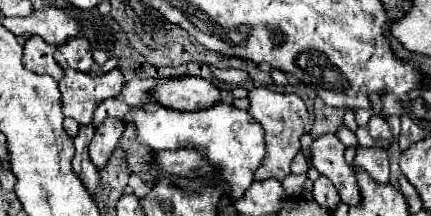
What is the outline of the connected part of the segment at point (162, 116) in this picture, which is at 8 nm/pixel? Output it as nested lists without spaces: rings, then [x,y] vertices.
[[[214,102],[206,110],[198,112],[176,112],[168,108],[148,112],[136,106],[124,116],[124,121],[134,123],[136,140],[152,150],[178,150],[184,146],[194,146],[198,152],[202,152],[206,162],[216,168],[216,176],[230,186],[232,200],[240,200],[252,186],[254,172],[266,154],[262,126],[258,126],[258,122],[254,122],[246,110],[238,110],[234,104]]]

